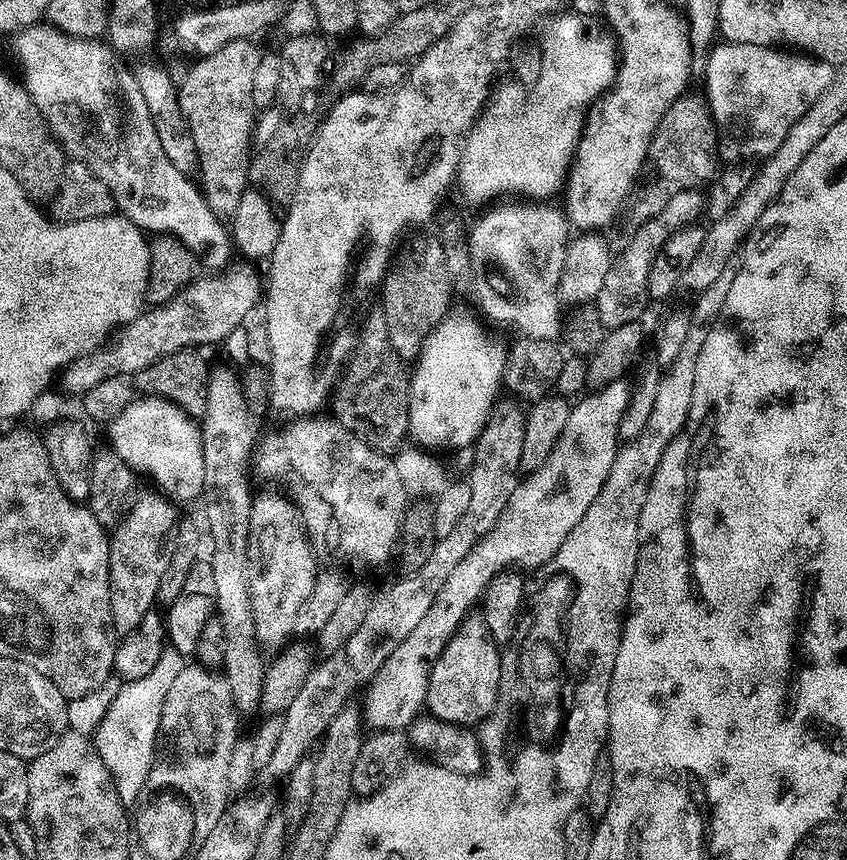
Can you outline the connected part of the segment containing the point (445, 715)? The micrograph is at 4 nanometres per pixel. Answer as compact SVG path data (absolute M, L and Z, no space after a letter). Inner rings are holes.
M469 614L432 664L428 679L427 711L451 724L476 726L487 721L500 700L500 652L484 619Z

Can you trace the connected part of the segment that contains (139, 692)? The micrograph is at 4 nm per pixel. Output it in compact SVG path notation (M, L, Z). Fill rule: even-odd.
M170 646L165 647L162 658L158 658L158 666L154 666L154 670L146 674L146 678L130 680L123 685L94 733L98 754L102 762L106 762L106 770L110 770L112 781L118 790L118 798L126 806L141 803L140 795L143 794L148 779L154 776L163 703L170 693L174 678L182 672L185 665L186 658L182 653Z

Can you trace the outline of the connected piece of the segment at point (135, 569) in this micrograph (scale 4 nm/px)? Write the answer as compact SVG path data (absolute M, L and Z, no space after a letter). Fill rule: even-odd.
M140 496L132 504L128 517L110 536L110 610L112 631L123 638L138 630L142 618L153 611L160 595L162 574L166 574L168 553L178 523L177 505L152 496Z

